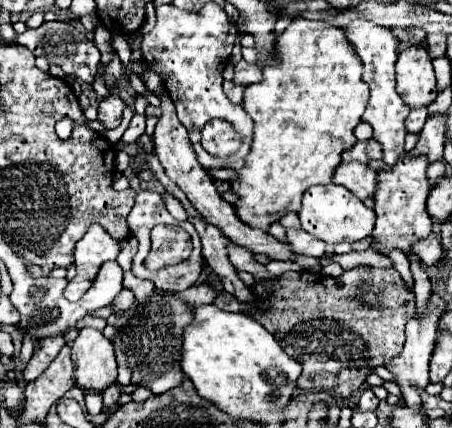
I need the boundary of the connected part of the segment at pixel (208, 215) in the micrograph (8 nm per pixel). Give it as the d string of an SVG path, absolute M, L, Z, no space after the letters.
M147 70L147 72L143 74L143 82L145 82L145 86L147 86L153 94L157 94L157 96L161 98L163 116L159 118L159 122L157 122L157 126L155 126L153 144L155 144L155 154L157 154L157 158L159 158L159 162L161 162L165 174L187 194L189 202L197 208L197 212L199 212L207 222L215 224L231 242L235 242L235 244L239 244L239 246L243 246L243 248L247 248L247 250L251 250L251 252L255 252L255 254L261 252L261 254L267 254L269 258L273 258L273 260L291 262L293 250L291 250L289 244L281 244L281 242L279 242L277 238L273 238L271 234L265 234L263 230L249 228L247 224L243 224L243 222L237 218L233 206L231 206L229 202L225 202L225 200L219 196L219 192L217 192L217 188L215 188L215 184L213 184L213 178L205 172L205 168L199 164L199 160L197 160L197 156L195 156L195 150L193 150L193 146L191 146L191 142L189 142L189 134L187 134L187 130L183 128L183 124L179 122L179 118L177 118L177 114L175 114L173 100L171 100L167 94L163 94L163 82L161 82L161 78L157 78L157 74L153 74L151 70Z

